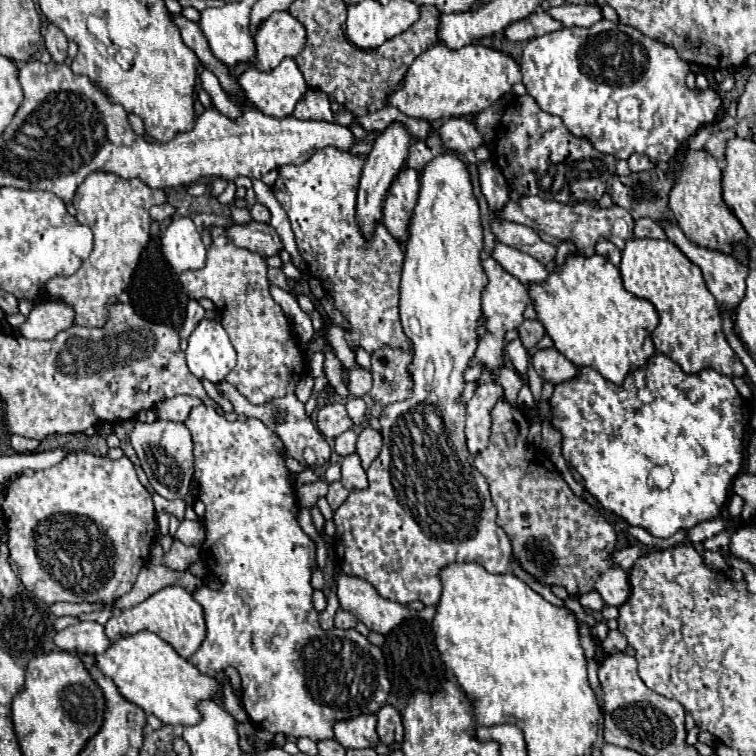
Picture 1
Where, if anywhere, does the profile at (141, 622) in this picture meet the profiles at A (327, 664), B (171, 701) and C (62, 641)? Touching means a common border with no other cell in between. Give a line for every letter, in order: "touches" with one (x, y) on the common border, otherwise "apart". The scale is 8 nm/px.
A: touches (205, 624)
B: touches (159, 637)
C: touches (105, 634)

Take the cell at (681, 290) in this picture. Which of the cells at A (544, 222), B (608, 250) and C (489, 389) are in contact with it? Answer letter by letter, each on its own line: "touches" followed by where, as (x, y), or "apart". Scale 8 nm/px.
A: touches (625, 243)
B: touches (620, 258)
C: apart

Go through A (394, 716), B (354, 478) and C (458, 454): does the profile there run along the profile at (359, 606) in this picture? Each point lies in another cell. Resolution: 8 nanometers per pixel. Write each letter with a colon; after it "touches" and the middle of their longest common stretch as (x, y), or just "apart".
A: apart
B: apart
C: touches (373, 587)

